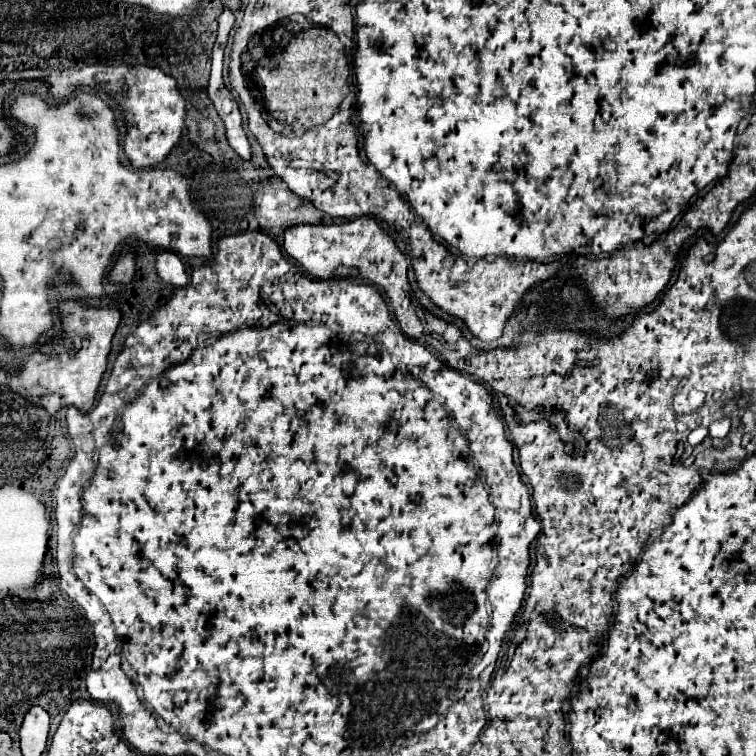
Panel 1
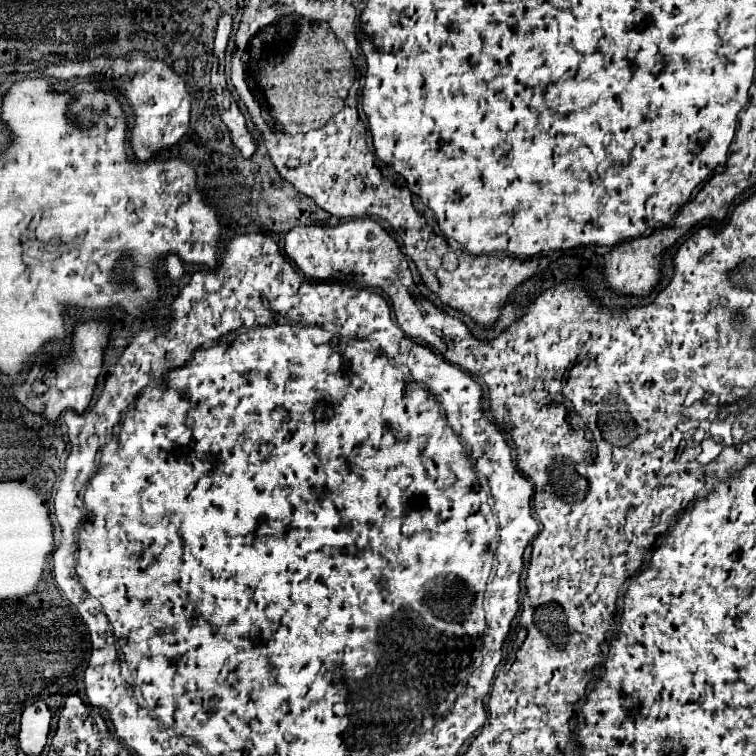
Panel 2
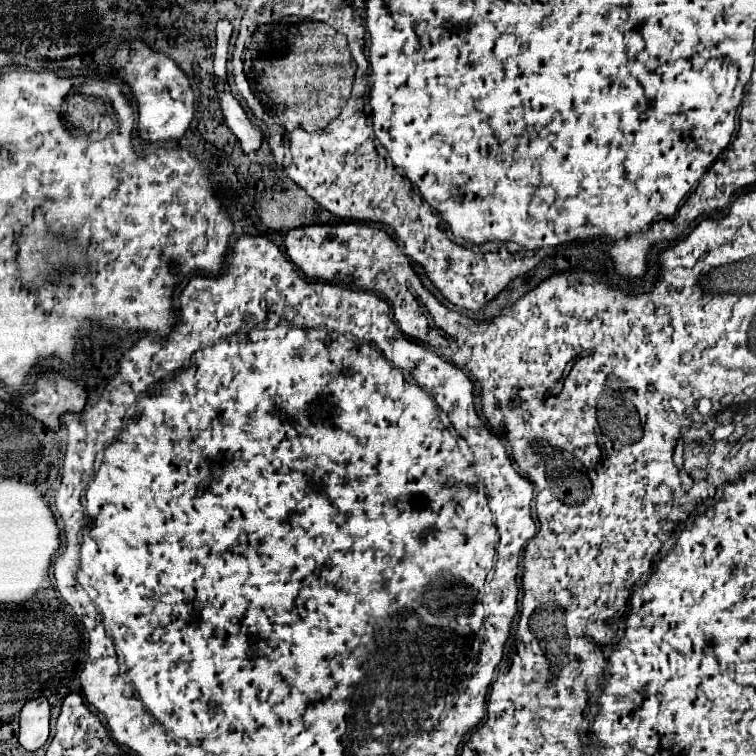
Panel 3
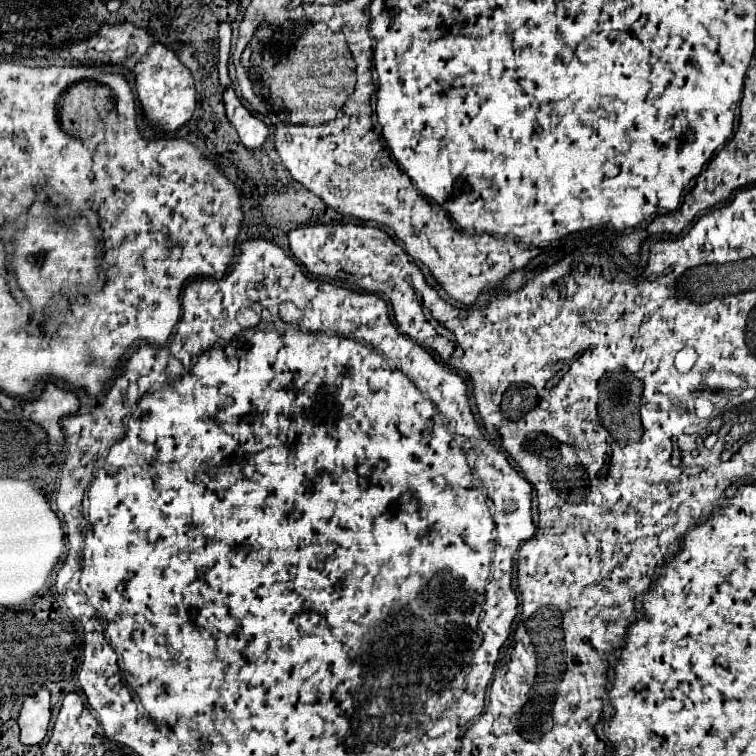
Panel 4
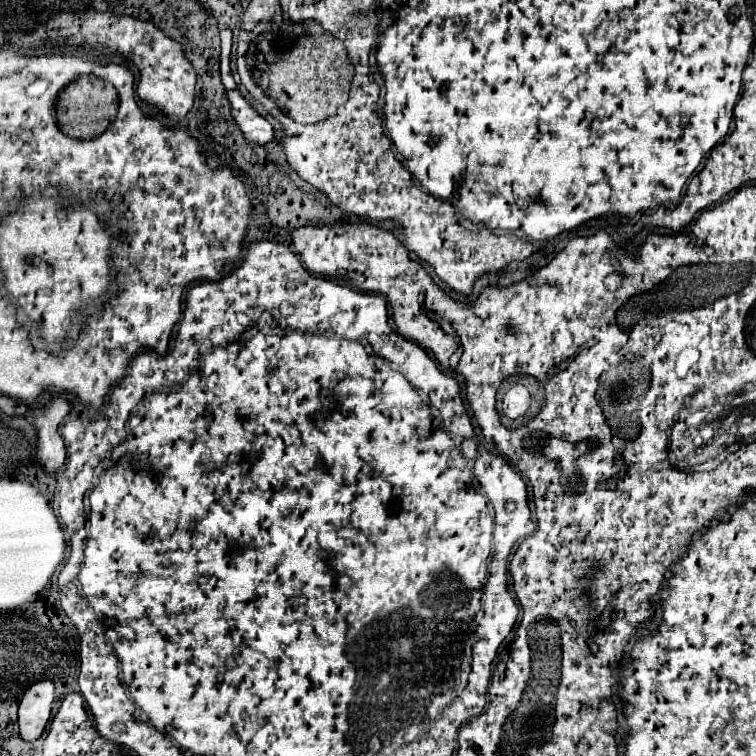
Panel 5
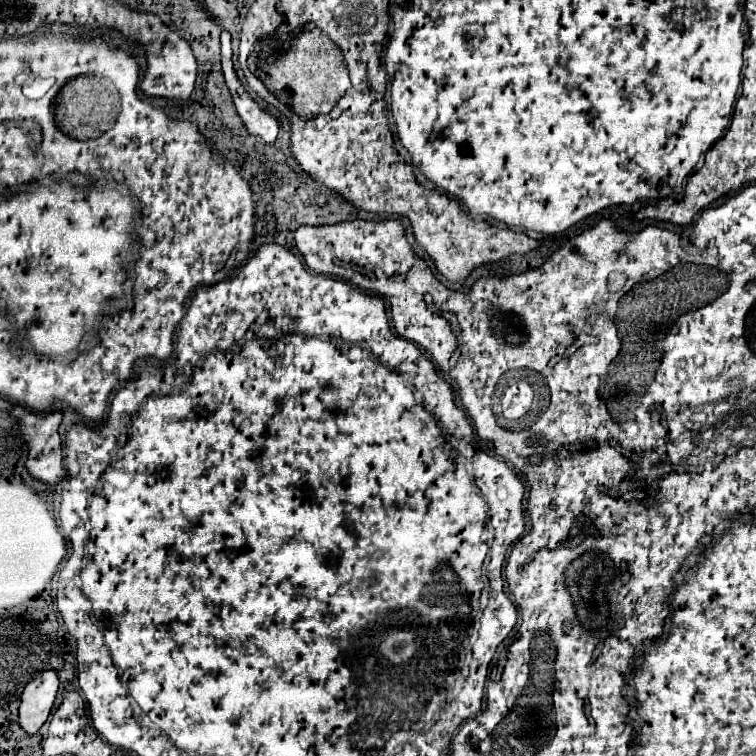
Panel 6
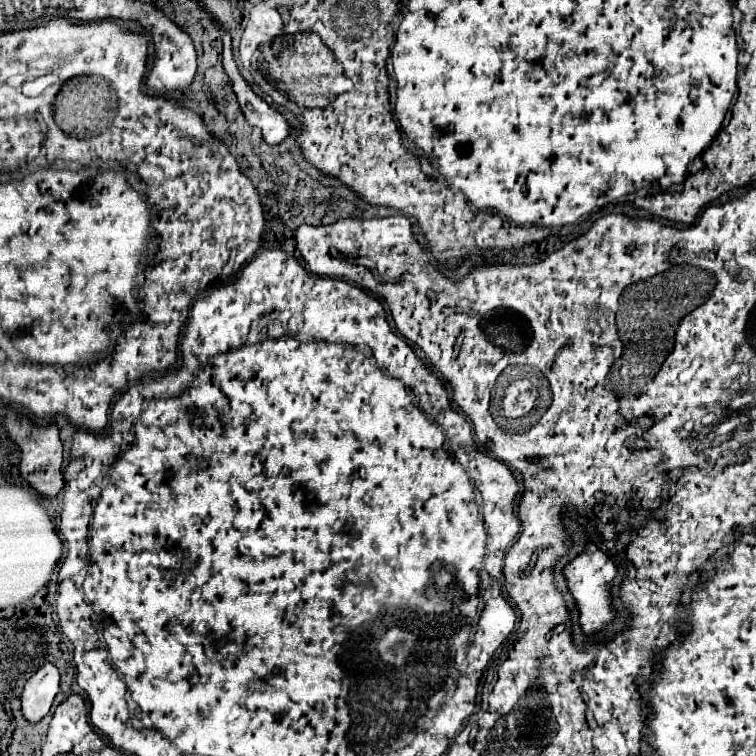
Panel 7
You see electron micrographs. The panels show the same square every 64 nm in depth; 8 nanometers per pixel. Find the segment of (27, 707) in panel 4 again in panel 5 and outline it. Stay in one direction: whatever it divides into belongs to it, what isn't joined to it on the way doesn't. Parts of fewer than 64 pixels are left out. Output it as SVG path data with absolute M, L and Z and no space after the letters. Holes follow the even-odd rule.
M42 680L32 684L18 708L18 724L20 724L20 738L34 742L42 736L48 720L50 720L50 710L54 702L54 682Z

